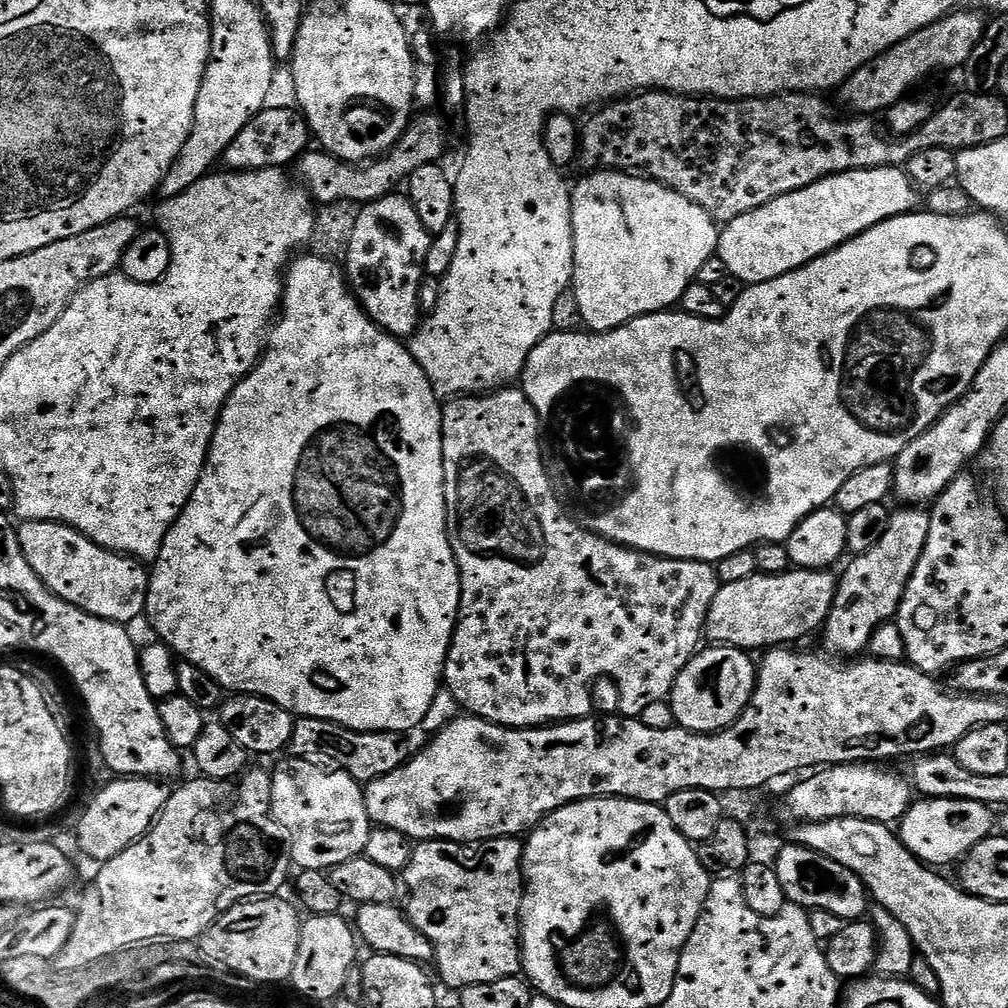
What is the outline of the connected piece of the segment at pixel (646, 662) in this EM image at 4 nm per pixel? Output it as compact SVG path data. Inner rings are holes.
M505 386L487 394L465 394L449 399L440 413L448 537L460 571L460 609L456 615L456 629L444 663L443 687L460 703L465 713L477 716L479 720L489 720L491 724L501 724L504 728L543 728L558 723L558 716L566 714L568 710L568 704L564 702L564 676L576 678L574 672L582 670L582 658L586 658L586 654L596 654L594 670L602 673L604 678L618 674L614 682L619 688L619 713L628 719L639 719L647 706L652 706L654 702L665 700L671 695L678 674L691 662L701 647L700 636L702 640L706 632L708 611L714 598L720 593L721 583L716 577L716 568L702 560L671 560L665 556L649 556L646 552L637 552L635 548L614 544L580 527L564 511L560 497L556 495L552 481L548 479L540 443L540 413L528 401L524 391L519 387L512 387L516 386Z

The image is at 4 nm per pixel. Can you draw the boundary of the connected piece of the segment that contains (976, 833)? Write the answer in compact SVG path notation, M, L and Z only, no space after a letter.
M935 798L920 803L924 804L913 803L904 813L898 824L898 835L901 842L916 855L921 864L940 866L936 864L954 863L955 865L957 861L967 856L974 845L993 835L993 809L987 804L969 800L937 800Z

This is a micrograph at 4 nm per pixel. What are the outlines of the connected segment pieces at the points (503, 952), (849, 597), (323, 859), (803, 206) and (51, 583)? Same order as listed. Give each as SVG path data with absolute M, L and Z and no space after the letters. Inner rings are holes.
M511 836L482 840L479 844L426 840L415 845L408 867L402 873L406 896L408 892L406 915L435 946L435 963L440 964L440 976L450 987L460 990L470 984L489 984L521 975L522 933L518 905L522 900L523 863L524 844Z
M904 506L901 509L901 512L893 511L889 515L886 534L882 534L881 541L866 554L852 556L847 561L844 577L839 577L832 609L822 627L824 644L833 657L859 657L859 652L867 649L876 629L895 621L906 586L918 566L918 558L922 558L930 534L930 515L923 507Z
M295 758L289 759L289 764L281 766L277 772L271 773L272 778L272 816L276 819L276 827L286 837L286 852L290 857L293 865L297 864L297 869L303 871L320 871L331 870L337 868L338 865L346 863L348 860L354 860L363 857L366 850L366 842L370 838L372 829L374 827L373 822L368 817L368 811L366 810L364 802L364 788L357 782L357 780L349 774L349 772L341 772L339 770L329 770L327 768L321 768L319 764L307 764L304 760L297 760Z
M900 166L850 170L827 176L802 190L782 194L782 198L774 198L774 202L766 202L766 206L758 206L758 210L750 210L750 214L742 214L729 224L723 225L719 229L718 255L725 263L728 275L738 278L744 285L770 282L774 278L782 278L782 274L790 274L814 262L814 258L825 256L847 240L854 239L858 234L890 218L906 216L909 212L917 211L919 195L921 196L921 193L908 177L907 171Z
M25 520L17 527L16 533L22 554L26 562L30 562L30 570L42 578L55 596L70 602L70 606L78 606L78 610L86 614L125 626L145 615L150 572L141 561L128 554L122 556L119 551L111 552L108 547L98 547L69 524Z

